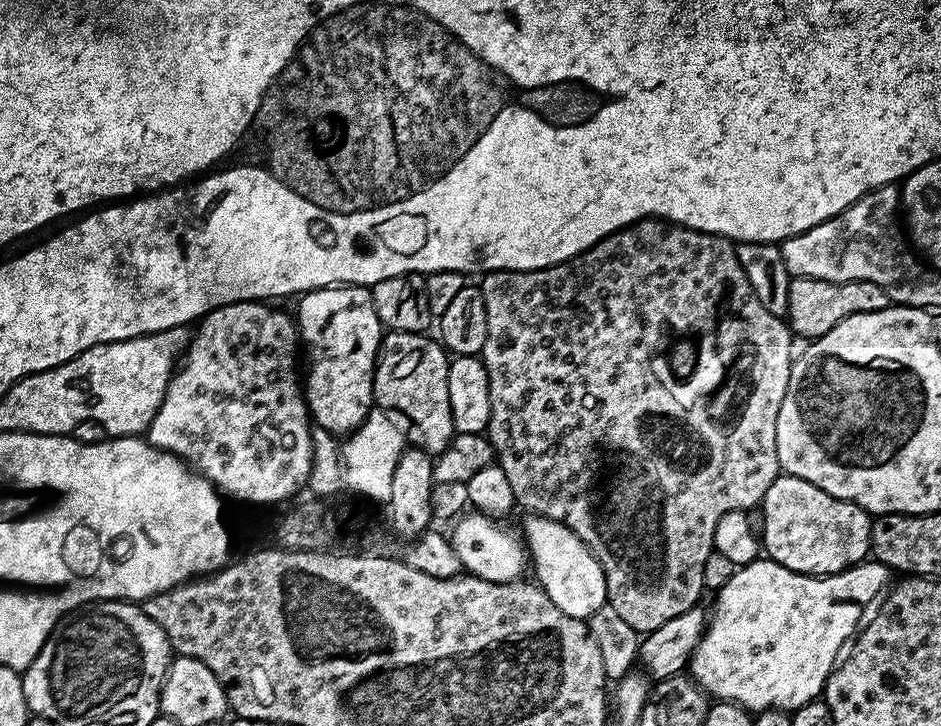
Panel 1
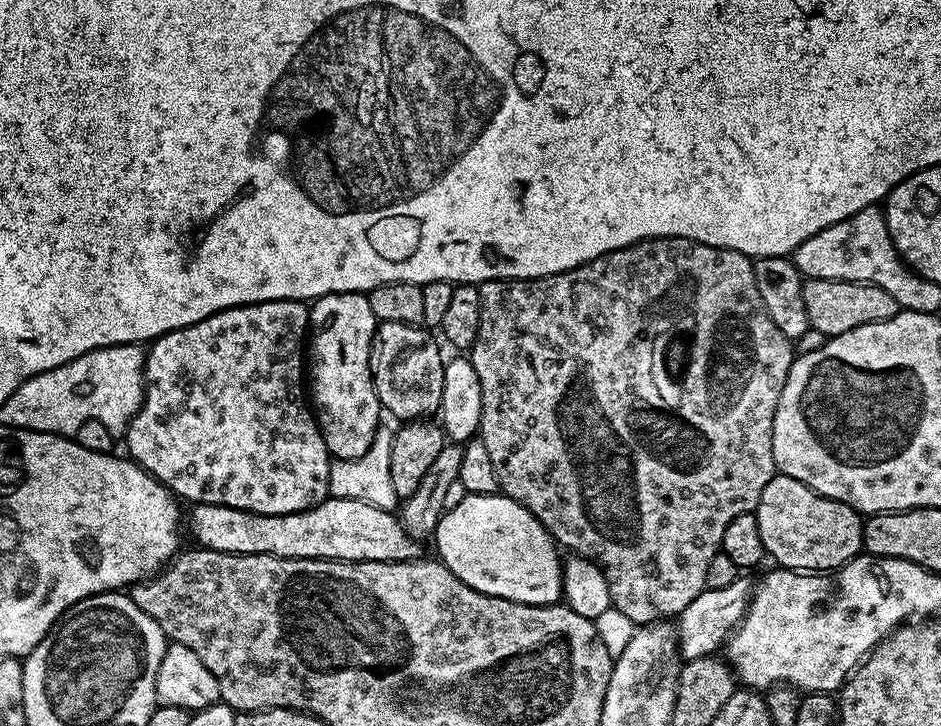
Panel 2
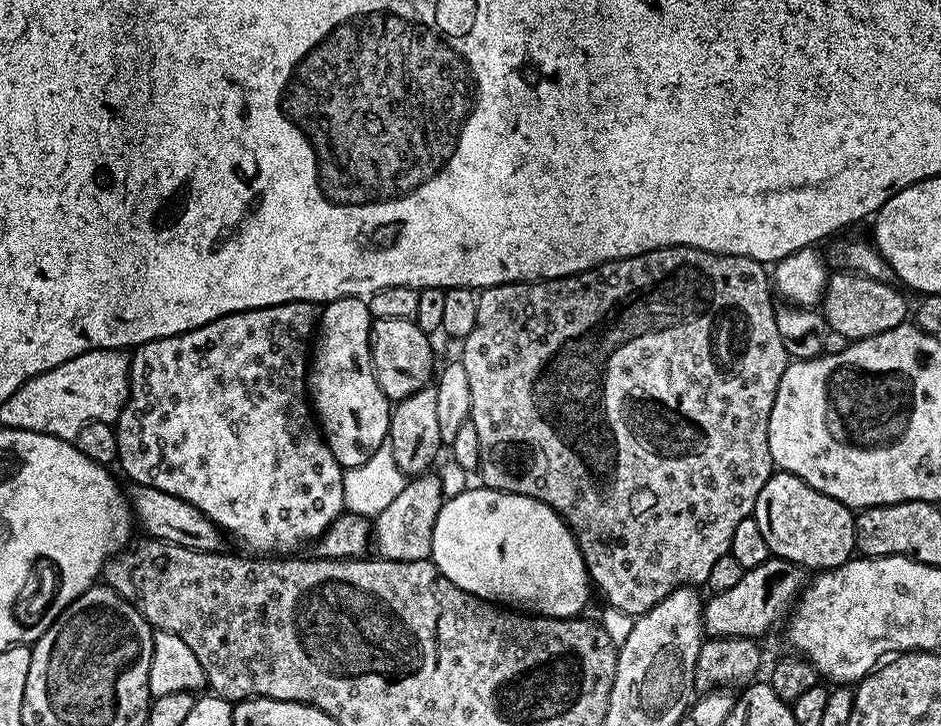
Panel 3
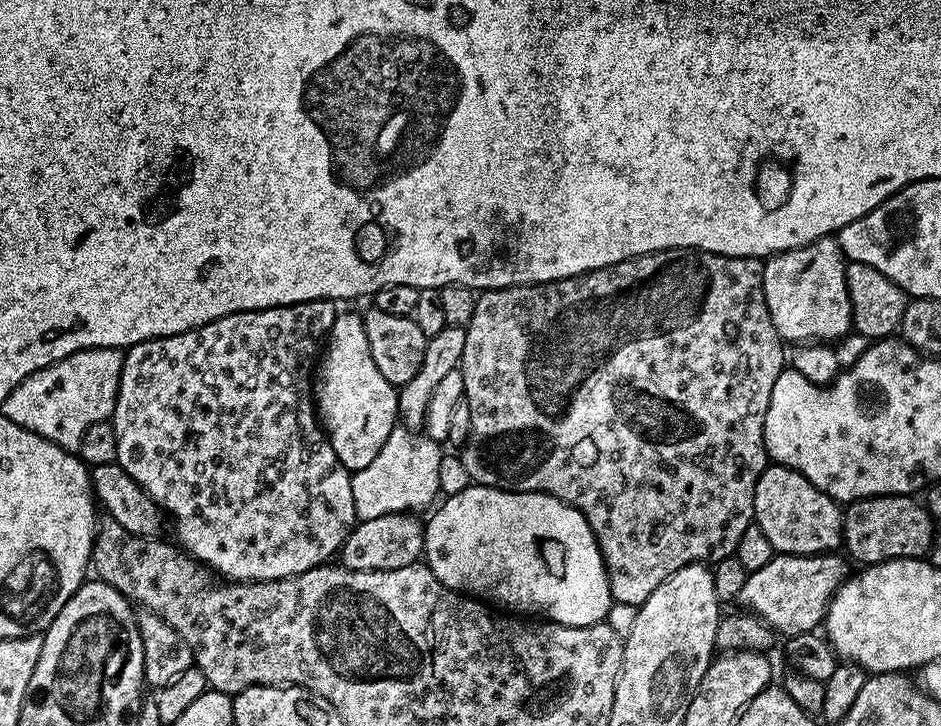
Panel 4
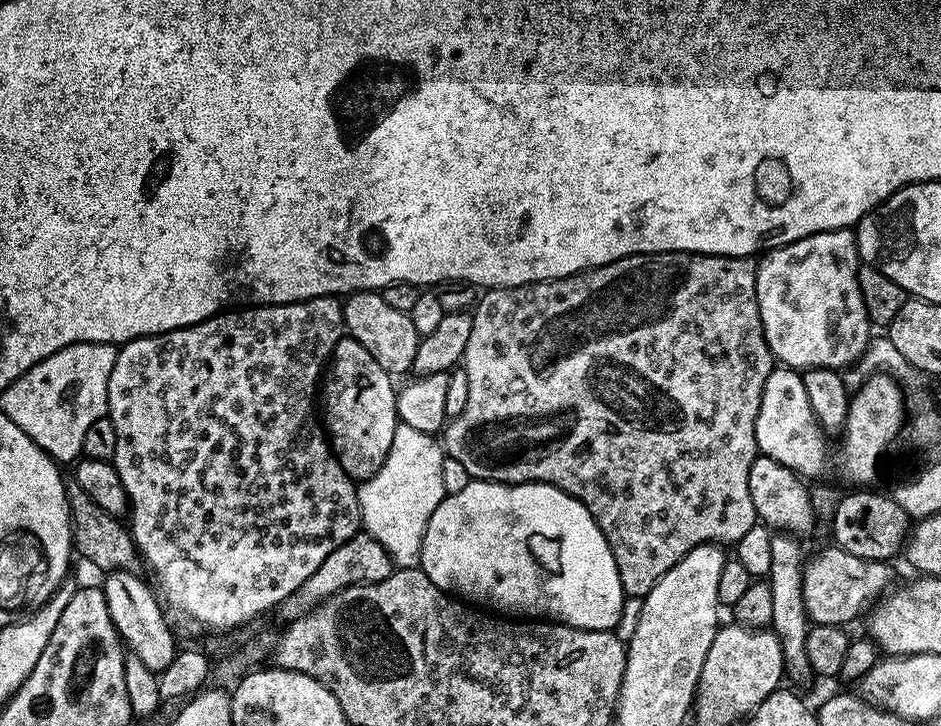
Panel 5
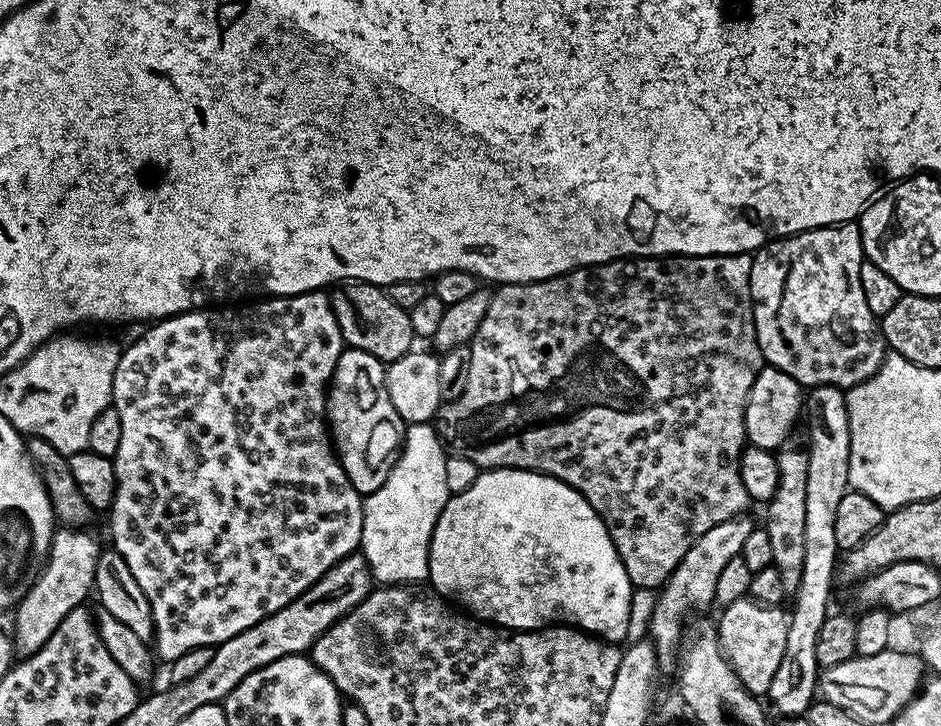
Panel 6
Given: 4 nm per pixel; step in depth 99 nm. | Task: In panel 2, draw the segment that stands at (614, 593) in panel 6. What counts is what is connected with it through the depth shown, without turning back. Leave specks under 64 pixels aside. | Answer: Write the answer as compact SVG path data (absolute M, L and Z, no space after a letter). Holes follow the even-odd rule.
M496 492L490 495L474 495L472 493L467 493L458 506L447 509L444 515L440 517L434 533L434 541L435 540L441 563L444 563L460 581L466 582L468 586L474 590L478 590L479 593L490 594L492 597L506 598L508 601L522 602L526 605L550 605L559 603L563 597L563 563L562 559L560 560L558 556L558 554L560 554L559 547L552 536L548 534L531 512L521 506L518 501L510 499L508 496Z

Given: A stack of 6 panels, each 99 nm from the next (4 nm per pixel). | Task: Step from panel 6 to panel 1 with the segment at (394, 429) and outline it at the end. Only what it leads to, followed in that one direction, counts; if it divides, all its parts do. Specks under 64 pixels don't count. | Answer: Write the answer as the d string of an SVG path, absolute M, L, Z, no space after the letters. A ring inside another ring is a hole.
M341 284L335 288L316 288L299 297L300 305L294 311L298 325L298 336L308 347L308 356L312 365L306 372L306 399L311 419L316 428L324 428L337 438L347 437L372 411L372 377L378 363L378 353L382 343L382 325L374 310L372 293L367 287L358 284Z

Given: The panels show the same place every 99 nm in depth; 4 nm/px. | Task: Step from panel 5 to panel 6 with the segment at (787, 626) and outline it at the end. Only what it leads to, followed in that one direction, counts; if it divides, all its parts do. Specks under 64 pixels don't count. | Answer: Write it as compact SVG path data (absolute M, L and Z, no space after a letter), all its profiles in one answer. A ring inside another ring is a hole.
M784 446L775 453L776 466L778 468L778 478L776 479L776 489L772 499L767 501L768 517L762 520L762 526L766 530L766 535L770 538L772 552L772 567L782 574L782 586L785 593L795 593L800 575L802 574L802 546L806 546L806 470L808 469L808 454L803 447L788 448Z

